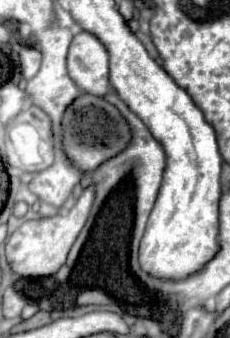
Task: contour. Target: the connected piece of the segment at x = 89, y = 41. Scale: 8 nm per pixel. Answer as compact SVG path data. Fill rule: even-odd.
M78 31L68 51L68 73L78 89L90 95L106 95L110 91L108 53L92 33Z

